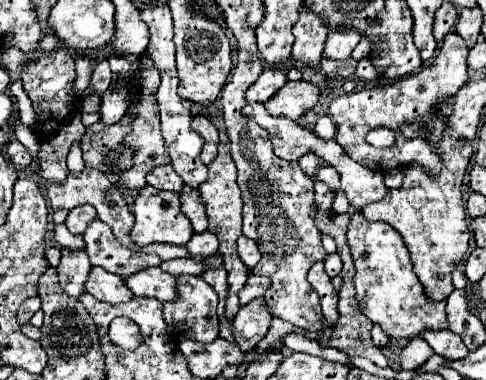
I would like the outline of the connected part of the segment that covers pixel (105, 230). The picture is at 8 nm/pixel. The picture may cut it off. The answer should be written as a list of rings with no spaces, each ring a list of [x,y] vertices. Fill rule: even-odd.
[[[94,219],[86,231],[84,231],[84,241],[86,241],[86,253],[90,257],[92,265],[104,267],[108,273],[126,277],[132,275],[134,271],[142,271],[146,267],[160,265],[162,259],[154,253],[134,253],[122,249],[122,245],[114,239],[110,227],[102,223],[100,219]]]

